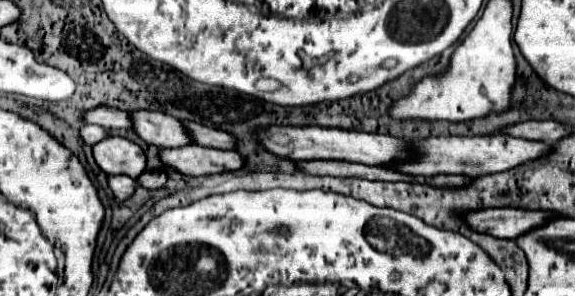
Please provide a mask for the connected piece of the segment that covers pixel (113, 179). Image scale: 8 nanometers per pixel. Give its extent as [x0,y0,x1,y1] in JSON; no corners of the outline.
[109,175,137,201]

